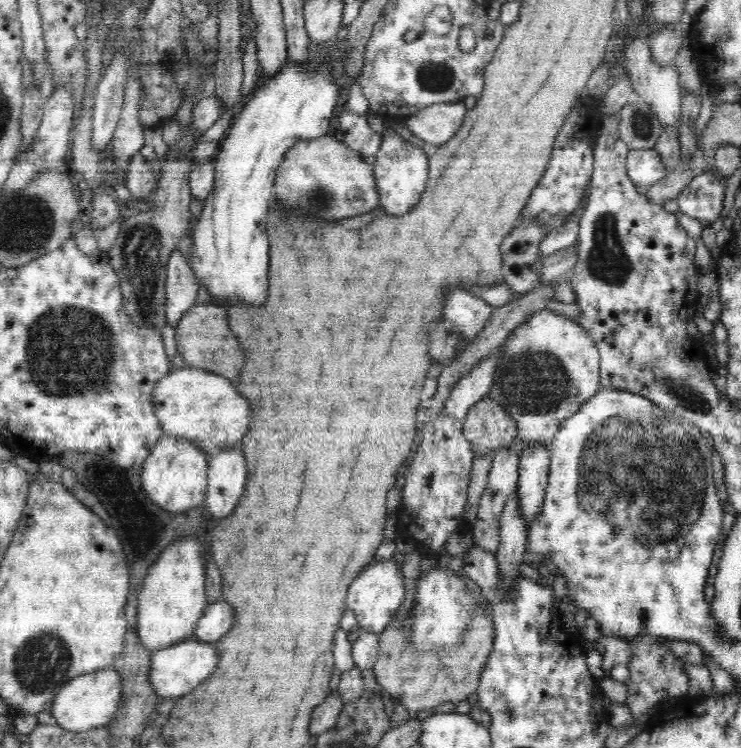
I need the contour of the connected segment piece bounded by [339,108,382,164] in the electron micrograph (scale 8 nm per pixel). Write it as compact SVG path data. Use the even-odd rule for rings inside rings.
M344 108L339 115L339 121L340 130L344 134L343 143L358 151L364 161L373 164L382 136L372 129L366 115L354 114Z

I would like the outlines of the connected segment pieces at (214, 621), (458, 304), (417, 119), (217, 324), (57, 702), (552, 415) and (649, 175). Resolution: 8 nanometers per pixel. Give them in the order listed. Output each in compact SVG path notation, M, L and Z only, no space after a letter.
M226 602L208 605L193 633L193 638L202 643L214 643L232 628L232 608Z
M459 288L448 290L443 304L444 316L459 326L465 340L475 339L483 332L490 321L493 308L482 298Z
M463 102L438 103L414 113L403 124L431 149L448 142L460 130L468 111Z
M196 304L184 312L176 328L176 350L182 355L185 366L204 369L223 376L229 381L243 370L243 349L228 323L225 307L213 304Z
M106 667L96 672L76 676L61 685L52 700L52 715L57 724L72 732L82 732L91 728L107 727L122 696L122 679L114 667Z
M546 309L531 314L528 322L507 338L486 398L506 407L516 421L518 440L524 445L544 444L549 449L562 422L600 389L596 343L576 320Z
M656 148L629 150L627 154L627 175L636 185L649 187L666 175L666 163Z

